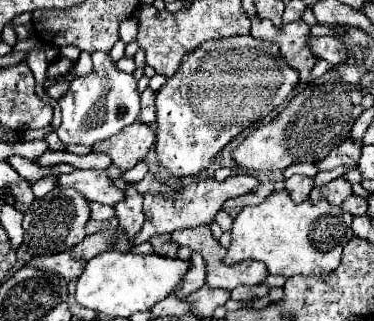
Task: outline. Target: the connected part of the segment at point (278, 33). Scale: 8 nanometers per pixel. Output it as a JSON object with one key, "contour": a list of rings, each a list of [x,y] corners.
{"contour":[[[255,18],[251,22],[251,36],[277,44],[281,58],[299,72],[301,82],[307,82],[315,56],[307,48],[309,26],[303,20],[289,22],[283,28],[275,28],[273,24],[267,24],[267,20]]]}

